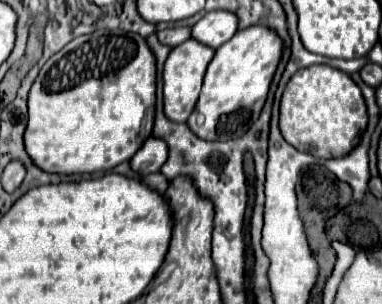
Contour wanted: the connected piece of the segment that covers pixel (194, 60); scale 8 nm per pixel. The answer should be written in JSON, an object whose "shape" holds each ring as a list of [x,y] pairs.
{"shape":[[[187,40],[169,52],[163,64],[163,112],[171,122],[185,122],[187,116],[193,112],[203,82],[203,72],[207,70],[213,54],[215,50],[203,48],[203,44],[195,40]]]}

